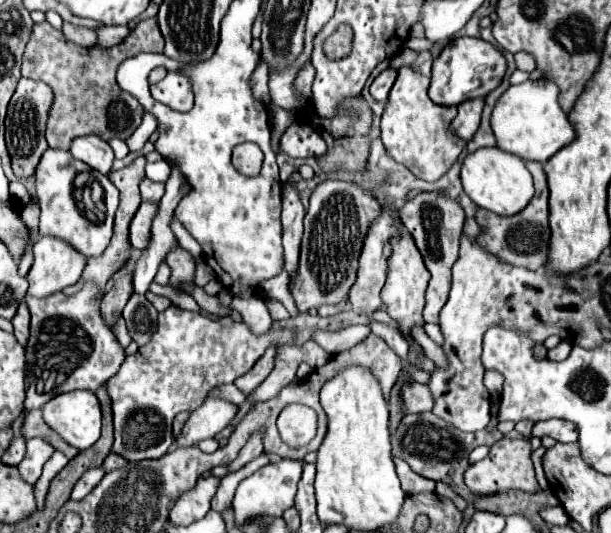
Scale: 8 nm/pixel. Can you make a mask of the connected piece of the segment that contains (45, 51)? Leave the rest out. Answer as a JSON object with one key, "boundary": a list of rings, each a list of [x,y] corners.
{"boundary":[[[153,17],[139,21],[125,41],[109,49],[99,45],[79,47],[67,41],[65,35],[47,21],[33,25],[31,39],[23,53],[21,75],[43,81],[53,89],[53,105],[45,131],[49,147],[69,151],[71,141],[81,135],[101,135],[105,141],[113,137],[127,139],[133,135],[133,131],[141,125],[143,107],[131,95],[119,89],[115,81],[115,71],[123,59],[141,51],[163,51],[163,35]]]}

